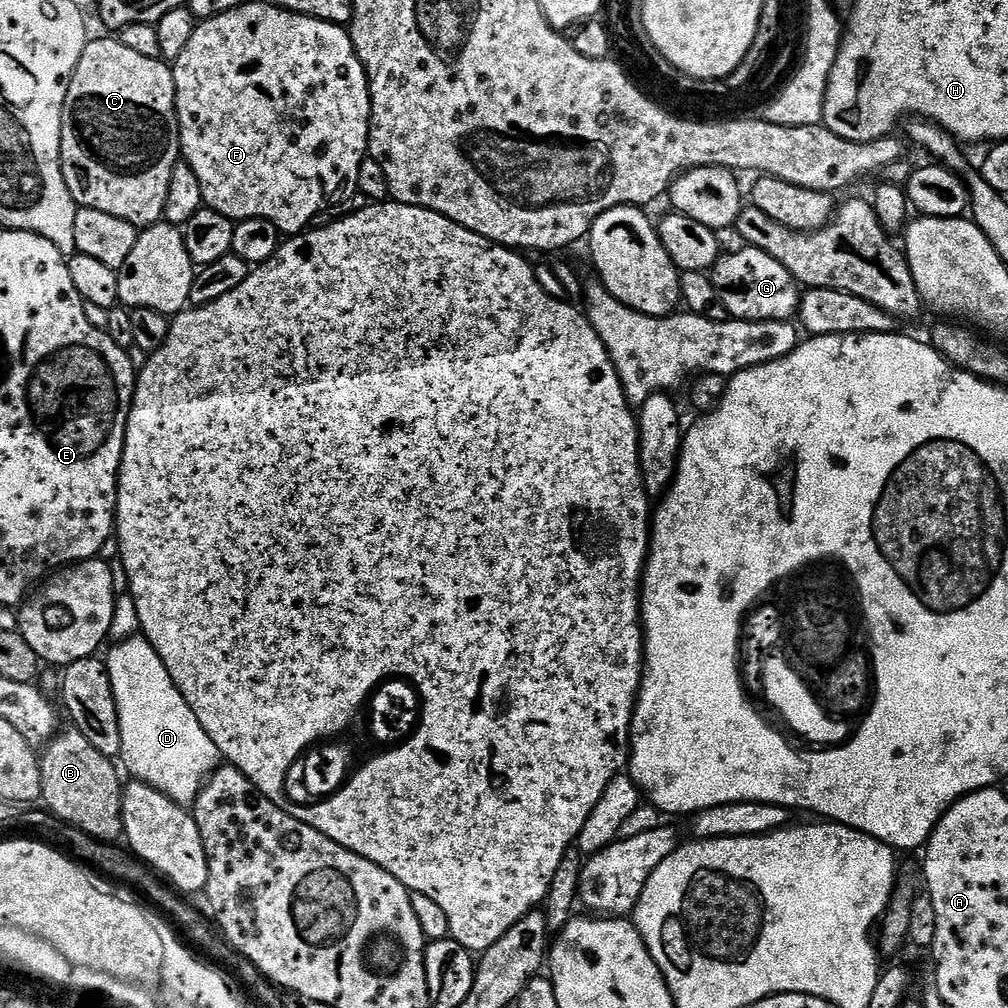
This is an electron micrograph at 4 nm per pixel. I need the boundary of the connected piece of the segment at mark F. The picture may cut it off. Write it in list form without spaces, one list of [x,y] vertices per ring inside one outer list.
[[[245,2],[242,6],[226,10],[226,14],[199,21],[194,34],[190,34],[190,43],[187,44],[186,50],[182,50],[182,54],[178,54],[171,70],[176,87],[176,117],[180,127],[182,160],[190,166],[190,170],[194,170],[194,174],[198,174],[202,198],[207,207],[214,209],[218,214],[229,216],[233,222],[266,218],[274,222],[274,226],[279,228],[281,233],[299,234],[329,205],[344,204],[351,196],[357,195],[358,166],[362,166],[362,162],[368,156],[368,124],[372,121],[372,103],[368,93],[368,76],[364,73],[362,62],[354,50],[347,27],[287,12],[275,8],[270,2]]]

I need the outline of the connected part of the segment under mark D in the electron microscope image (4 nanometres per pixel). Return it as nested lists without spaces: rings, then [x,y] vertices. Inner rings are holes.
[[[144,635],[131,636],[110,648],[106,663],[120,715],[122,746],[118,760],[123,771],[129,772],[133,781],[154,786],[176,804],[195,805],[204,781],[221,767],[218,746],[202,730],[202,722],[174,686],[158,650]]]

